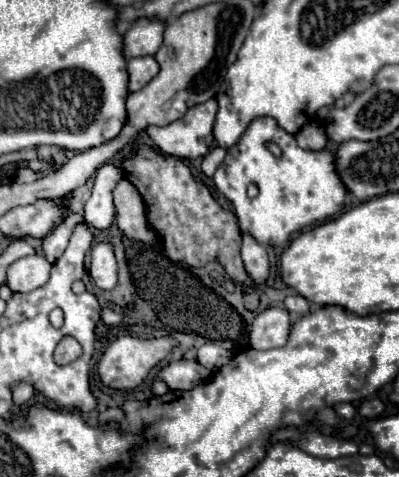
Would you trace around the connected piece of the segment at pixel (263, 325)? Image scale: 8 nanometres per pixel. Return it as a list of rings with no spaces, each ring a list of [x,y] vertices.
[[[266,308],[264,312],[256,314],[248,344],[254,350],[270,350],[284,346],[290,332],[290,316],[286,308]]]

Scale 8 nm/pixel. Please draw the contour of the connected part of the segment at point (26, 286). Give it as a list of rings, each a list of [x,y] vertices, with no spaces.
[[[40,254],[24,256],[10,264],[6,272],[6,286],[12,292],[32,292],[48,282],[50,266],[52,264]]]

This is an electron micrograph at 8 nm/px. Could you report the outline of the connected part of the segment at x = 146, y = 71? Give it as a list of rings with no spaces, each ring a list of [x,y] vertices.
[[[140,56],[136,60],[128,60],[128,92],[144,88],[144,84],[148,84],[148,80],[152,80],[158,70],[160,68],[154,56]]]

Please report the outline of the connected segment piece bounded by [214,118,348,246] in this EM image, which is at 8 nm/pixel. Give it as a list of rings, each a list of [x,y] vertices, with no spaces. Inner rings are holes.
[[[272,118],[254,120],[240,142],[228,148],[226,158],[214,174],[214,184],[234,204],[240,230],[250,232],[260,244],[268,246],[284,246],[300,228],[338,214],[348,194],[344,192],[344,184],[336,180],[336,172],[332,172],[332,152],[302,150],[294,136],[284,132]],[[268,142],[280,146],[282,158],[272,156],[266,148]],[[250,182],[256,182],[260,188],[256,198],[248,198],[246,194]]]

